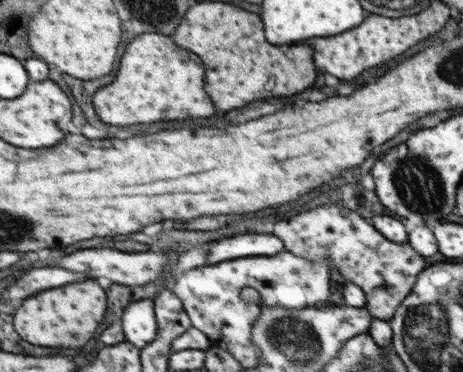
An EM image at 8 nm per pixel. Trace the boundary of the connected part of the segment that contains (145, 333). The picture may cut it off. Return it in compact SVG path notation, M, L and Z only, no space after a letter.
M154 299L129 302L122 312L121 325L126 340L140 350L151 344L158 333Z

